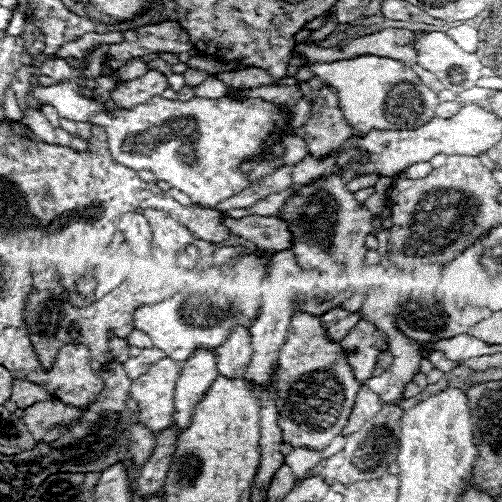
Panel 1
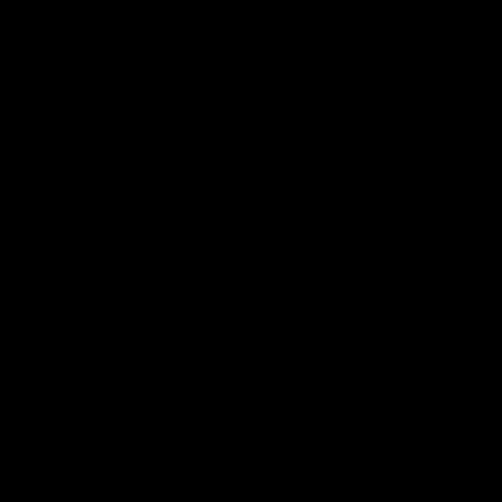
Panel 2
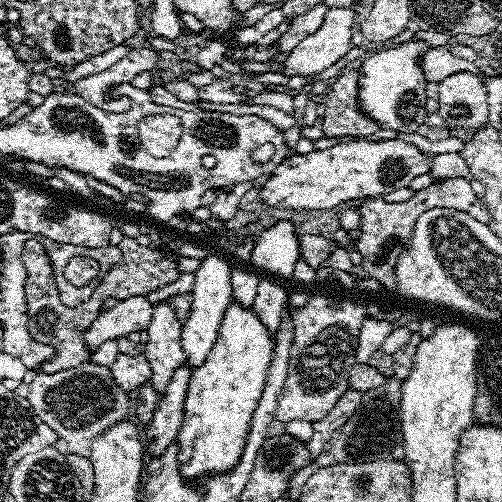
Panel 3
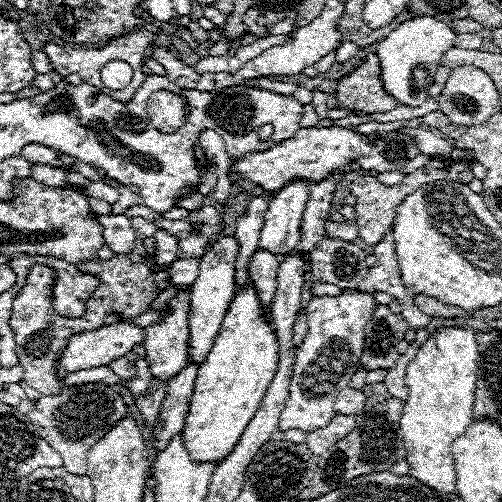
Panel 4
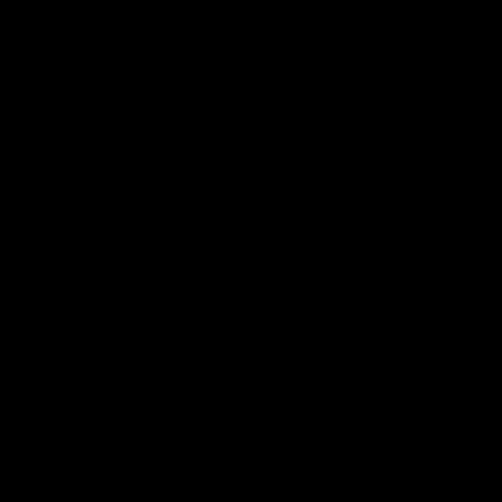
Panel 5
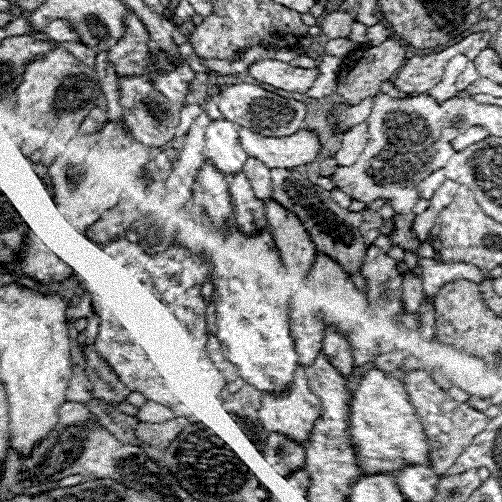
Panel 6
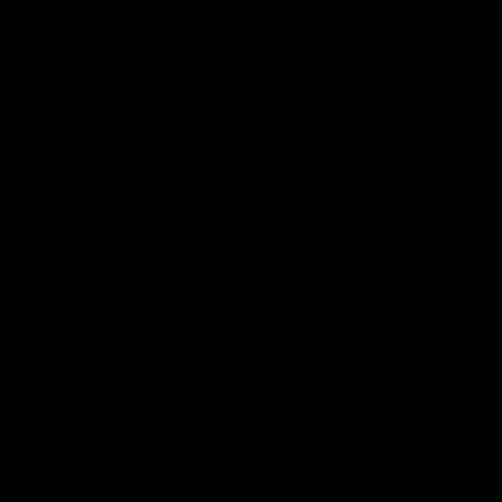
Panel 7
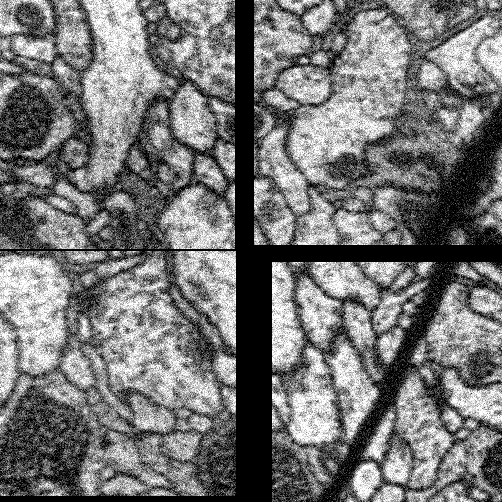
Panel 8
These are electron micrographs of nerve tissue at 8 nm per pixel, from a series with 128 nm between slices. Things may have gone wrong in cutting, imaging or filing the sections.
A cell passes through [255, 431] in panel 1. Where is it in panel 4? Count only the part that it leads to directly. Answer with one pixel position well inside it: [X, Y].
[243, 363]

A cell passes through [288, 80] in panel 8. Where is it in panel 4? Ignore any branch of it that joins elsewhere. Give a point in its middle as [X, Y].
[310, 43]

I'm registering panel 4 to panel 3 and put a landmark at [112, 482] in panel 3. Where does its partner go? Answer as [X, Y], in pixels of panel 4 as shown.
[109, 492]

